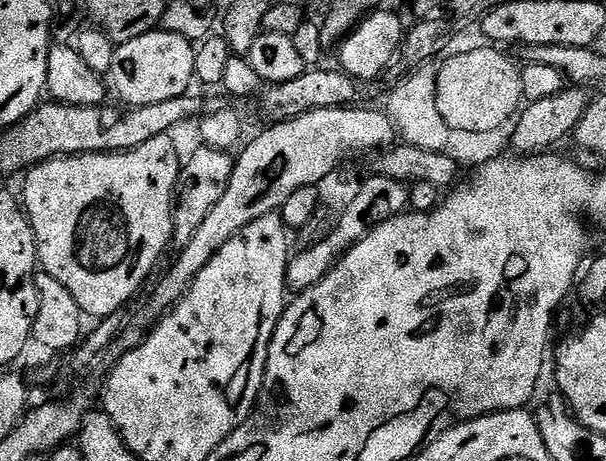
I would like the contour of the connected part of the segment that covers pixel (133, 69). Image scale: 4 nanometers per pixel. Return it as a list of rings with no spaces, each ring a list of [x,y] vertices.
[[[161,27],[153,33],[145,33],[131,41],[121,42],[114,50],[112,67],[108,74],[109,84],[118,92],[118,97],[123,101],[123,106],[137,107],[148,103],[164,103],[164,99],[176,99],[187,96],[191,92],[190,84],[195,84],[194,54],[195,42],[184,39],[184,35],[166,33]]]

